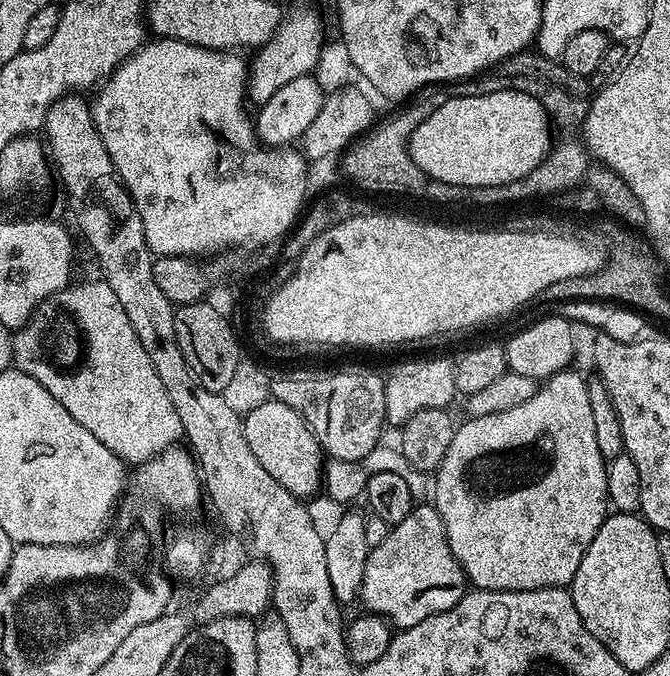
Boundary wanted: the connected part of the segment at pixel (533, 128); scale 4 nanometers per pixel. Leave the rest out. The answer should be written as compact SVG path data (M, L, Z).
M515 86L492 94L482 94L479 91L473 96L452 94L414 130L409 138L408 154L427 179L468 188L502 186L503 183L524 178L544 159L548 128L550 129L549 116L544 112L543 105L534 97L519 93Z

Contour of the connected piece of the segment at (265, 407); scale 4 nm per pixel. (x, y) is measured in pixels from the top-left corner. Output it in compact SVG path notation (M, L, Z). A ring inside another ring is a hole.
M269 398L254 410L242 416L246 442L258 463L268 471L274 482L282 482L297 498L309 498L319 491L322 471L326 463L325 453L314 438L307 422L286 402Z

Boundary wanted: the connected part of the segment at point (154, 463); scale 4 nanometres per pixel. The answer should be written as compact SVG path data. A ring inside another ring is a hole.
M173 446L162 450L154 458L144 461L135 469L136 477L131 477L130 491L126 496L126 504L128 500L128 520L132 524L136 524L139 520L144 520L144 524L148 528L152 528L156 524L156 504L160 508L169 508L172 512L192 512L200 504L200 496L202 500L202 476L198 471L198 465L189 449L182 446Z

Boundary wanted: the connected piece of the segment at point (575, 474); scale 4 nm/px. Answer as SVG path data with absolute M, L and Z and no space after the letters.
M573 370L553 372L537 387L532 398L527 398L520 406L504 410L501 413L473 416L457 427L454 438L450 442L450 450L446 450L446 458L442 458L440 467L434 473L434 503L442 518L442 526L446 526L446 538L454 558L462 566L464 575L473 589L485 592L521 592L522 590L538 590L539 588L562 588L571 585L574 574L578 574L578 566L582 566L582 558L594 542L594 534L602 526L605 516L609 515L610 505L606 490L607 463L598 450L598 442L594 439L594 418L590 411L590 394L585 377L580 377Z

